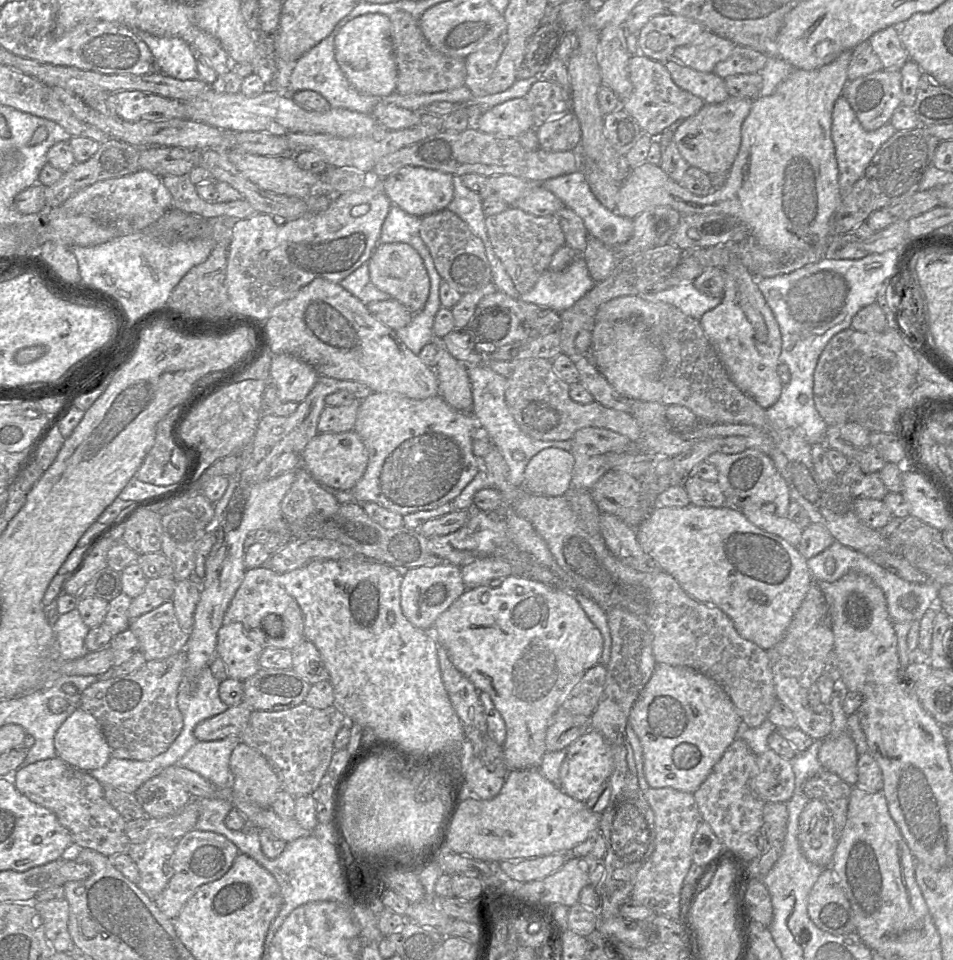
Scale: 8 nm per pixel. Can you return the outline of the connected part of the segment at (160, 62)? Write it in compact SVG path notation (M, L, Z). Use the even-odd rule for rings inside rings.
M139 29L132 30L149 47L156 70L179 80L198 78L196 52L184 40L158 37Z

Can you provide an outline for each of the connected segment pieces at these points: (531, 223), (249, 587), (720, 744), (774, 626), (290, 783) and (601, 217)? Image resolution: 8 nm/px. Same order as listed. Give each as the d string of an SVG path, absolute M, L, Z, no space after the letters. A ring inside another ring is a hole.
M519 208L485 218L486 232L496 255L513 281L519 294L530 291L558 249L566 245L565 235L556 216L538 217Z
M269 565L246 569L243 581L231 600L224 623L241 623L248 637L265 648L292 650L304 637L304 620L297 602L279 583L279 573Z
M656 663L651 678L635 701L628 723L643 750L644 775L651 788L670 787L694 794L744 727L742 718L724 689L694 669Z
M689 504L682 508L655 507L635 530L643 551L671 575L690 597L722 610L742 638L766 651L782 639L814 581L807 560L795 546L758 528L741 510L729 506L715 508Z
M305 702L288 710L254 710L240 741L260 752L272 765L281 790L294 797L312 795L326 780L335 751L334 739L347 719L334 705L317 709Z
M582 169L572 174L547 180L543 182L542 185L583 220L589 236L600 240L606 247L615 250L617 247L626 243L632 236L634 228L633 219L623 217L619 215L616 210L611 211L604 207L591 191ZM609 228L614 229L611 235L607 233L607 229Z

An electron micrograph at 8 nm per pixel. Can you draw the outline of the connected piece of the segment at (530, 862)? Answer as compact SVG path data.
M553 853L550 855L533 857L533 858L515 858L499 862L500 869L511 879L518 882L531 882L543 879L550 874L559 870L568 858L573 857L570 853Z

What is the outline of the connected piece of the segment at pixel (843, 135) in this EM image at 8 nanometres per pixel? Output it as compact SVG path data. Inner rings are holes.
M841 95L835 101L832 111L831 136L835 147L839 170L839 188L842 197L850 193L854 184L864 175L866 168L880 147L891 138L896 131L890 122L877 130L866 131L844 95Z

